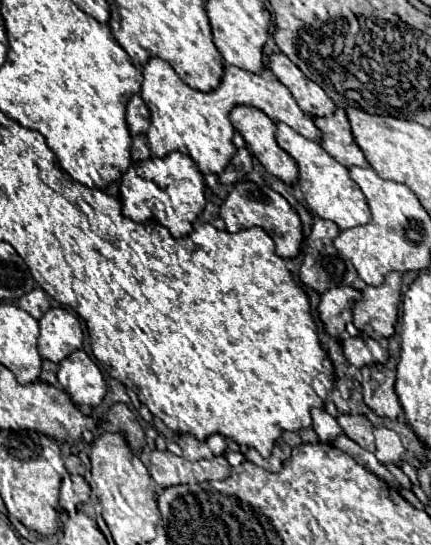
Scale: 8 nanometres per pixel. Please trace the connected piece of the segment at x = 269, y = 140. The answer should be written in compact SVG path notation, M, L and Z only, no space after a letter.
M238 105L230 113L230 121L268 173L272 173L286 185L298 181L298 165L284 149L278 147L276 125L266 113L256 107Z

